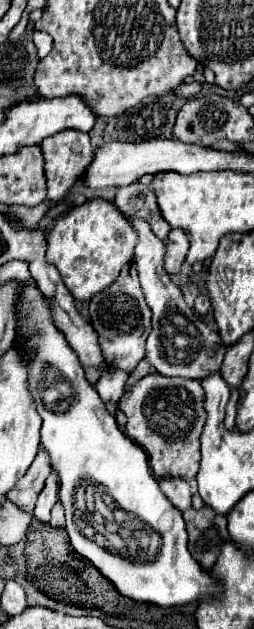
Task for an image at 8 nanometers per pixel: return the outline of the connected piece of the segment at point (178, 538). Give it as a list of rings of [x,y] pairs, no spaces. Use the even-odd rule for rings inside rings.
[[[28,286],[26,298],[20,304],[20,320],[22,328],[18,330],[18,338],[25,338],[28,352],[34,353],[28,364],[28,388],[36,400],[38,414],[42,416],[42,446],[50,454],[52,466],[58,470],[60,478],[60,502],[66,510],[66,534],[70,538],[70,546],[76,554],[86,558],[94,568],[100,570],[102,576],[106,576],[114,588],[136,602],[150,602],[156,606],[178,606],[178,604],[190,604],[200,602],[204,594],[216,596],[220,590],[210,574],[202,574],[198,562],[192,558],[192,554],[186,548],[188,532],[184,526],[182,512],[174,508],[174,504],[162,494],[158,480],[152,478],[148,458],[144,450],[128,440],[126,434],[120,432],[116,420],[106,412],[104,402],[100,400],[94,386],[90,386],[84,378],[82,364],[76,356],[76,352],[66,344],[66,338],[62,338],[62,332],[58,332],[50,320],[50,308],[42,298],[38,298],[38,286]],[[48,368],[54,368],[54,372],[72,384],[74,400],[68,406],[66,412],[50,412],[46,408],[46,402],[40,394],[40,386],[48,376]]]

